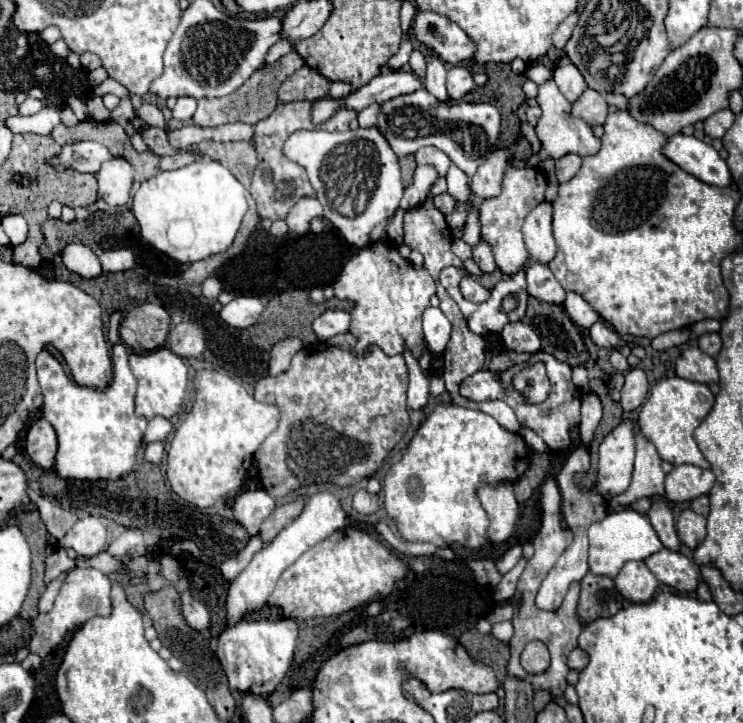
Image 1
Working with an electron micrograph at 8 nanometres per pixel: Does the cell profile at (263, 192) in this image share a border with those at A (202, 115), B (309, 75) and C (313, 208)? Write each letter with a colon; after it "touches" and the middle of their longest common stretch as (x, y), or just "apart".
A: touches (267, 116)
B: touches (297, 100)
C: touches (294, 203)

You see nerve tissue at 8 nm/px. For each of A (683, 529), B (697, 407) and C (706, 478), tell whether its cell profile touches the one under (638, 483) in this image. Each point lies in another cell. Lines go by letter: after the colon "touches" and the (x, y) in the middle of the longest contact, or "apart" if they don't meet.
A: apart
B: touches (651, 443)
C: touches (664, 485)

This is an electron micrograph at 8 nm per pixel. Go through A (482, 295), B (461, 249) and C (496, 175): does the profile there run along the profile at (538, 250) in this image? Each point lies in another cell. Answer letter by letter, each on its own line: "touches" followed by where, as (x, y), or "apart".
A: apart
B: apart
C: apart

